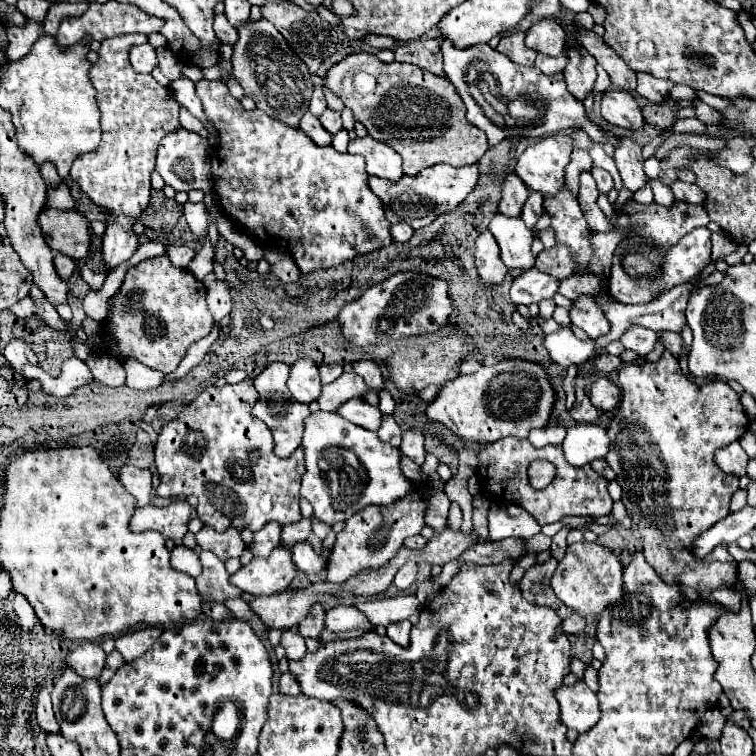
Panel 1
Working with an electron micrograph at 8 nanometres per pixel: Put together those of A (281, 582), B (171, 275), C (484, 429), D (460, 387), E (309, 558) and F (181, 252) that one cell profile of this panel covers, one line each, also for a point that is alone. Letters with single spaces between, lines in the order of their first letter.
A
B
C D
E
F

